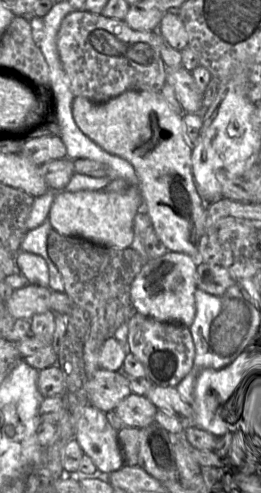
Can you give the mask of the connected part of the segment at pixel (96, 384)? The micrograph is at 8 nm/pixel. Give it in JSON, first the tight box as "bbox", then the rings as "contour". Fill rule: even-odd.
{"bbox":[86,369,132,413],"contour":[[[98,369],[92,377],[87,378],[86,391],[88,403],[104,413],[114,410],[121,400],[132,393],[128,378],[122,371],[105,369]]]}

